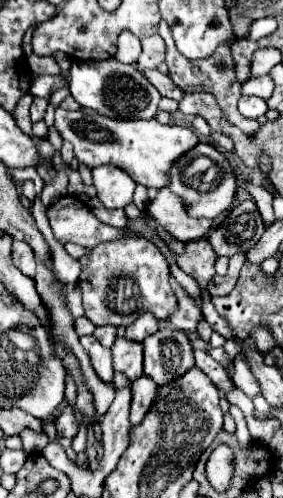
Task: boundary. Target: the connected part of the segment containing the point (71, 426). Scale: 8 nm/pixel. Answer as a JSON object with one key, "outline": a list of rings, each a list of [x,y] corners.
{"outline":[[[66,406],[62,410],[62,414],[56,418],[56,430],[60,436],[66,436],[66,438],[74,438],[76,432],[78,432],[78,420],[74,416],[74,410],[72,406]]]}

